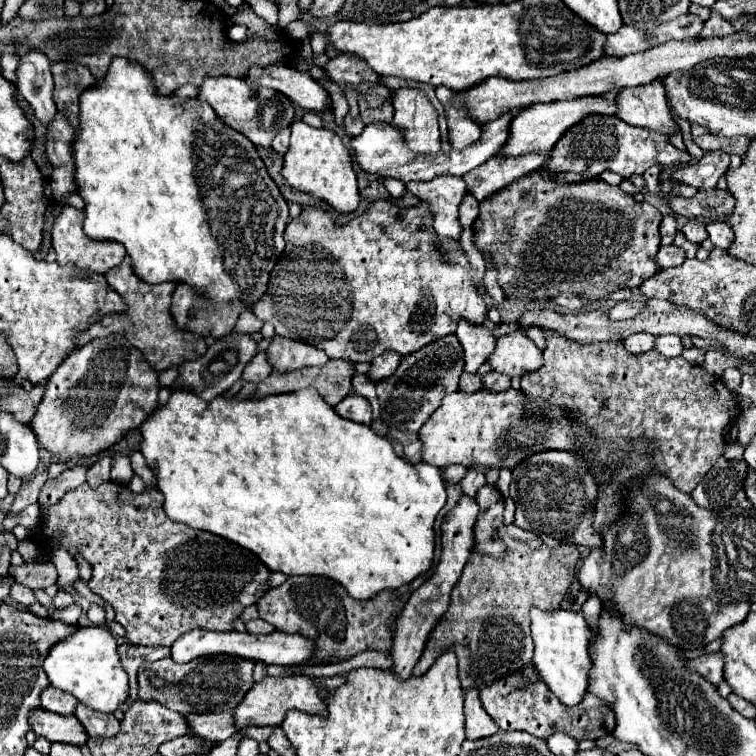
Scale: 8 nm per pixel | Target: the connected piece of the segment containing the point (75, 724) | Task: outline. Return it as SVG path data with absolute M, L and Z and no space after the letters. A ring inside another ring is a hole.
M38 708L30 712L28 724L36 732L36 736L44 736L50 742L66 742L82 746L88 740L84 726L80 726L80 722L74 716L62 716Z

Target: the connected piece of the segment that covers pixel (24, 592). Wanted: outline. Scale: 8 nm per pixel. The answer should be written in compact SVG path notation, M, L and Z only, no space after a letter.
M14 584L14 586L12 586L10 596L12 596L16 602L26 604L26 606L30 606L30 604L36 602L36 594L34 594L34 590L28 588L28 586L20 586L20 584Z

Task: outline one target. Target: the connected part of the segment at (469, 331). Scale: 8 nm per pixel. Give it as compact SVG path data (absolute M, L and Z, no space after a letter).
M458 322L456 336L464 348L464 362L468 372L476 372L488 356L496 348L496 336L494 336L494 324L472 324L472 322Z

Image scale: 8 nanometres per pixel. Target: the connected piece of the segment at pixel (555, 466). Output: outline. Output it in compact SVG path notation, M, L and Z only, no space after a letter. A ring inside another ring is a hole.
M542 452L530 456L526 462L516 466L512 470L512 484L510 484L510 498L516 502L516 514L514 514L514 524L532 530L538 534L546 546L560 546L560 544L582 544L582 546L600 546L602 536L594 530L592 520L594 520L594 510L596 510L596 480L592 478L592 470L584 466L584 462L572 454L572 452Z

